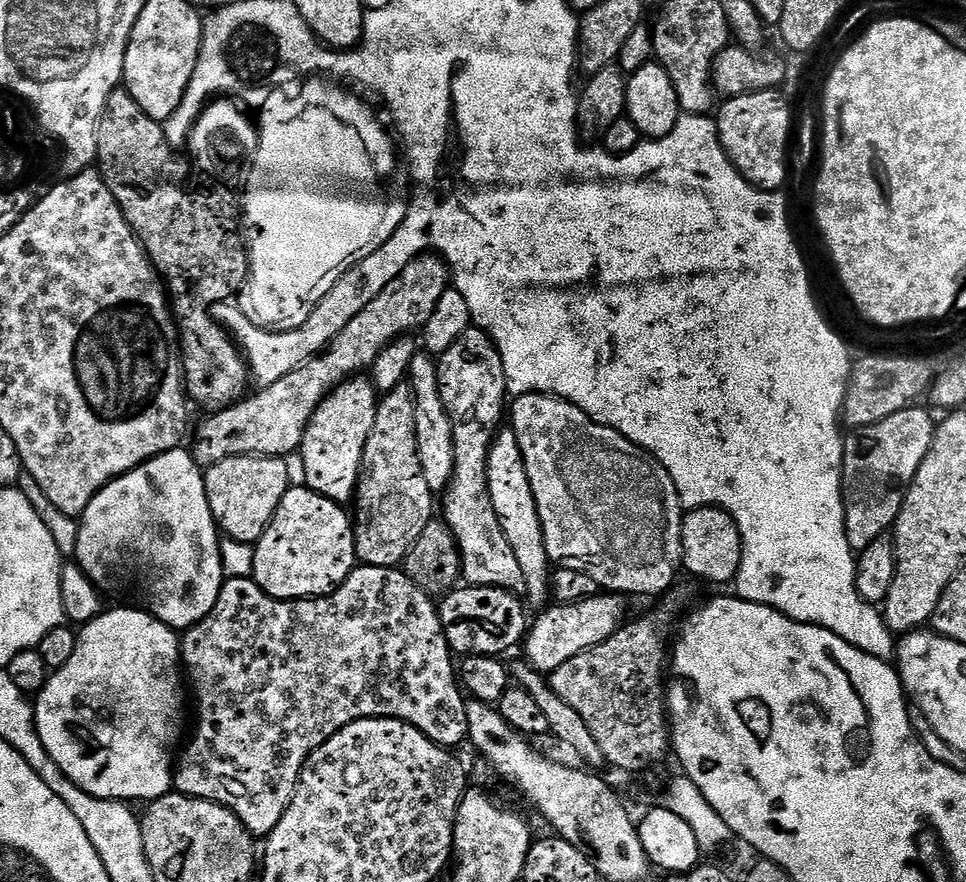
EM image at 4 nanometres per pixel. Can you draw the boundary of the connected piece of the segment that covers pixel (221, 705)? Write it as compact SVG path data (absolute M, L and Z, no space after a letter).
M369 564L357 566L352 569L352 573L344 579L344 583L336 589L335 592L329 592L327 596L317 596L310 600L276 600L272 596L267 596L263 590L257 586L256 581L251 578L245 580L232 580L232 578L225 579L225 582L220 587L218 600L210 614L204 620L198 621L195 626L187 629L182 636L182 668L186 673L187 683L190 685L190 692L196 695L196 729L192 732L192 741L184 748L184 753L179 753L178 759L174 764L174 788L179 795L193 796L199 800L213 800L215 804L221 804L223 808L229 808L238 819L246 826L246 830L251 832L253 837L267 838L274 830L274 826L278 826L278 822L282 818L282 814L288 808L288 802L292 799L293 791L298 783L300 770L304 763L308 761L308 757L312 755L313 750L319 748L320 745L325 744L326 741L340 728L345 728L348 724L353 724L356 720L374 720L383 718L385 720L400 720L403 724L409 724L419 730L426 738L430 738L435 744L449 750L455 749L455 744L465 743L466 740L466 721L464 718L464 705L466 703L465 697L462 695L461 685L458 683L458 668L454 661L454 653L448 646L448 639L444 637L444 626L440 621L440 614L437 605L434 603L433 597L425 593L422 589L417 587L409 577L399 567L395 568L379 568L378 566L370 566Z

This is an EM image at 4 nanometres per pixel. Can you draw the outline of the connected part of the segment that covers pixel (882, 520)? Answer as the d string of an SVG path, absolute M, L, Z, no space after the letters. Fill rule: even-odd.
M911 406L895 413L892 417L878 421L867 428L849 435L844 442L844 529L853 550L871 548L875 540L881 539L884 531L891 529L904 503L904 494L922 458L928 456L937 421L921 406Z

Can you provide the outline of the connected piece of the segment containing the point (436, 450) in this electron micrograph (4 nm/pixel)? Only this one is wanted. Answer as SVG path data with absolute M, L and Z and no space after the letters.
M418 352L411 360L406 380L407 383L410 382L408 390L415 402L415 436L422 474L426 479L427 488L434 494L440 494L455 475L455 440L451 417L445 411L441 400L440 372L433 361L435 362L435 359L429 353Z

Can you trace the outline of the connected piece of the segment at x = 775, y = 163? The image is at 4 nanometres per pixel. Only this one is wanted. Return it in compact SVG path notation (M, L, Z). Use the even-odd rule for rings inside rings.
M776 90L766 92L751 92L745 96L734 96L723 101L720 113L715 113L716 133L720 136L720 145L724 147L724 152L730 158L730 162L737 170L743 169L752 177L757 184L764 188L772 188L773 185L780 184L784 176L784 140L792 136L794 119L792 119L792 108L788 105L788 100Z

